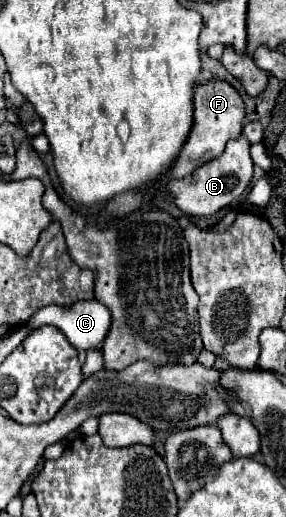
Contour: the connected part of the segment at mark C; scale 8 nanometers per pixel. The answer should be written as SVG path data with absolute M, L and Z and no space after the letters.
M80 300L72 306L44 306L38 308L24 324L26 330L52 324L60 328L68 342L76 350L88 350L102 346L102 340L110 328L110 312L98 300Z

